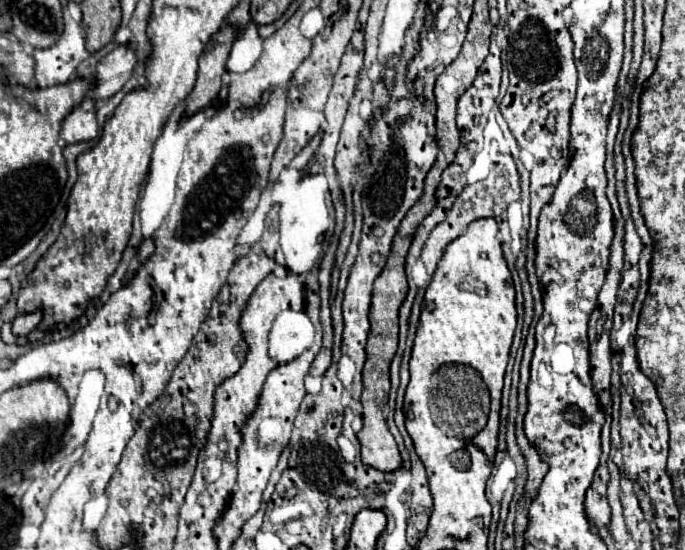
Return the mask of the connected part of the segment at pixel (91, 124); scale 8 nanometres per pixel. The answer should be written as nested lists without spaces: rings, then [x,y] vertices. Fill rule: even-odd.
[[[85,97],[83,103],[67,115],[67,121],[63,121],[61,139],[65,143],[81,143],[91,141],[99,135],[99,123],[95,115],[95,103],[91,97]]]

